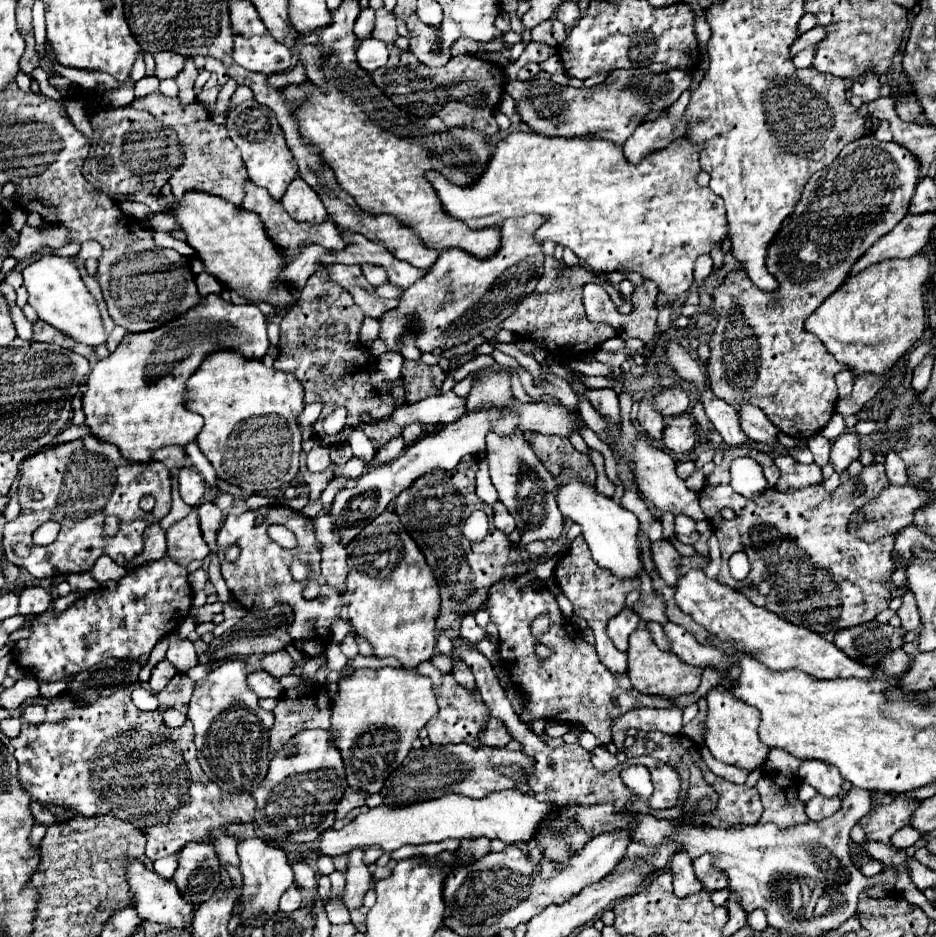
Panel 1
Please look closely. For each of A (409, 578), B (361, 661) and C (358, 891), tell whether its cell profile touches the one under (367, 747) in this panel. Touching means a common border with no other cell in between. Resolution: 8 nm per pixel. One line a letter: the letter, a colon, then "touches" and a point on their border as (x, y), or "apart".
A: touches (407, 668)
B: touches (377, 669)
C: apart

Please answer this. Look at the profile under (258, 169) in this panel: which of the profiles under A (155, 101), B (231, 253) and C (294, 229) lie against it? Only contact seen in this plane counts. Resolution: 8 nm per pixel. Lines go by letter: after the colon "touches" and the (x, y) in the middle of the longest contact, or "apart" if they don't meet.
A: touches (239, 150)
B: apart
C: touches (265, 189)

